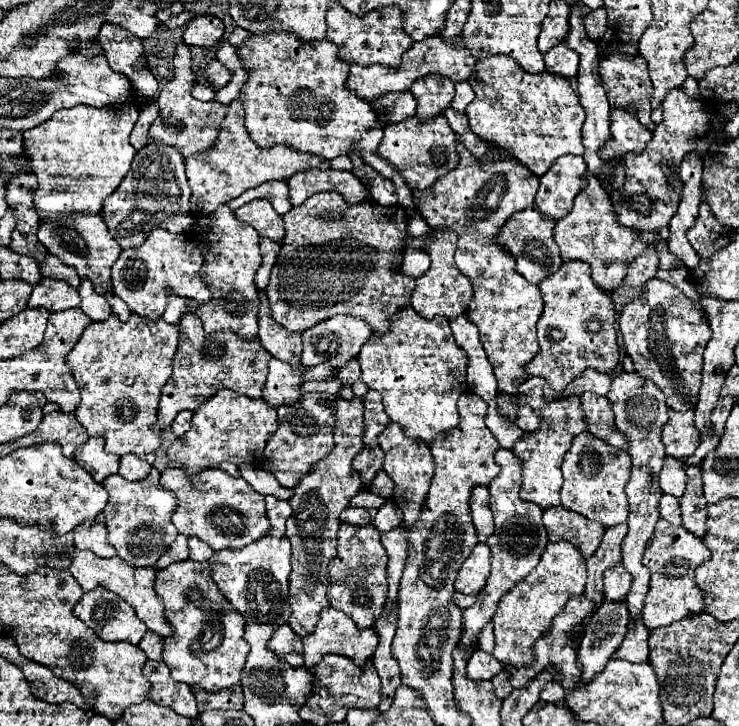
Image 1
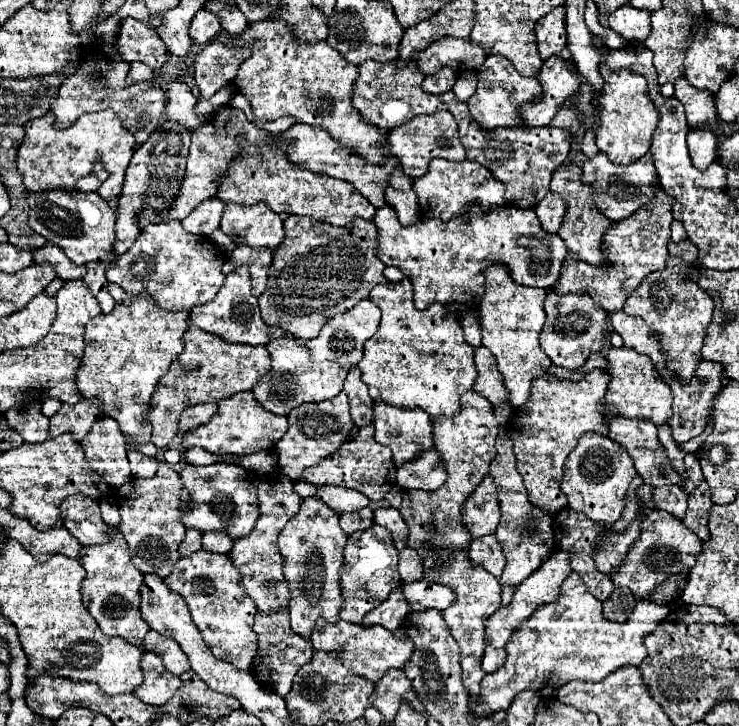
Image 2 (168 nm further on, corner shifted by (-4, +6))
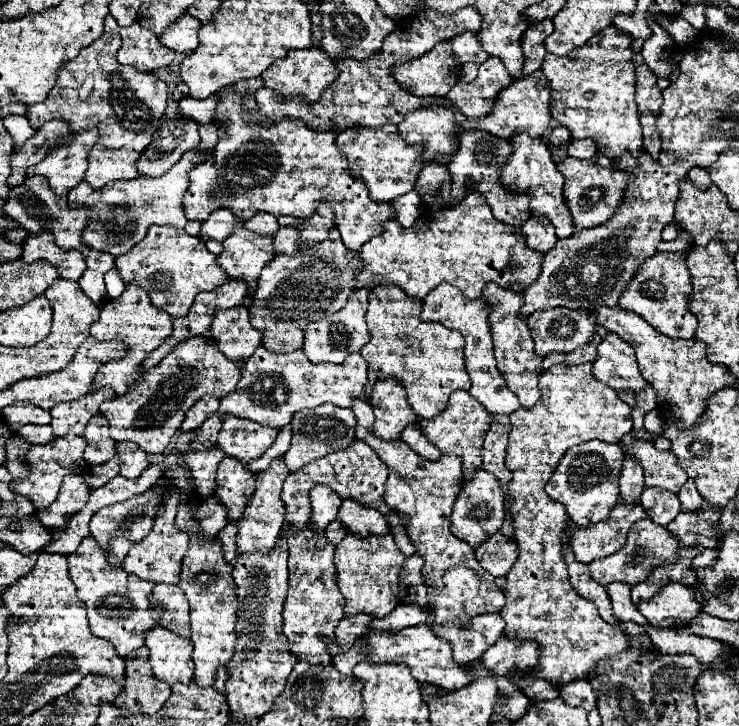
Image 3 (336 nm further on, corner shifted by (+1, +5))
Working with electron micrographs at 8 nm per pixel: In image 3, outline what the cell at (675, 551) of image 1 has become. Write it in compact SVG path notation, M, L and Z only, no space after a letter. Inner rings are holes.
M646 517L646 519L636 521L630 527L626 545L620 551L612 553L612 555L608 555L604 559L592 561L588 565L588 569L590 569L592 579L598 581L600 585L608 585L608 583L614 583L614 581L636 585L636 583L642 583L644 579L648 579L648 575L652 573L652 567L658 567L660 563L672 563L672 559L676 559L676 537L668 535L666 527L654 525Z

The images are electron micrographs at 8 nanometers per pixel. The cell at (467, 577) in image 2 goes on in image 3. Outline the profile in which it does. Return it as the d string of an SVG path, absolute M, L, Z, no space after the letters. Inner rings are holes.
M356 399L352 411L356 413L358 425L356 425L356 439L368 443L376 455L388 465L388 481L386 481L386 493L384 493L384 501L386 505L400 513L400 515L408 515L408 523L406 523L406 535L412 541L412 545L416 547L416 553L424 557L424 581L428 585L428 597L434 599L434 617L438 623L446 623L448 619L460 619L462 623L468 623L472 617L483 613L498 613L502 609L504 603L504 593L496 587L494 577L488 575L486 571L478 571L480 579L482 579L482 593L484 595L476 595L470 603L446 603L444 599L444 585L442 585L442 577L446 573L448 567L452 565L474 565L474 549L460 541L458 537L454 537L450 533L450 513L452 513L452 505L462 489L462 459L456 455L440 455L438 461L428 461L420 455L416 455L408 445L404 445L402 441L384 441L376 435L372 435L372 407L362 401Z

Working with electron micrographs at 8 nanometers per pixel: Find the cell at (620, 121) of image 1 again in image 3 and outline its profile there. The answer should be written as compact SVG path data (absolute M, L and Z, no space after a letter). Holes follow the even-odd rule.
M612 25L564 57L546 53L542 71L552 89L550 115L570 129L572 137L594 139L598 151L610 159L622 153L640 155L642 125L634 101L636 75L632 63L632 37L628 33Z

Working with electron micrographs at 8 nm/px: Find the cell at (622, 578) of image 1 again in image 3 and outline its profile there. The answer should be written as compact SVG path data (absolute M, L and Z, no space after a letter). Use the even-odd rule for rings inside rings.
M620 497L608 519L592 523L590 527L574 529L570 537L570 549L576 561L586 565L594 559L616 553L626 543L626 533L630 525L644 517L644 507L640 507L640 503L628 503Z

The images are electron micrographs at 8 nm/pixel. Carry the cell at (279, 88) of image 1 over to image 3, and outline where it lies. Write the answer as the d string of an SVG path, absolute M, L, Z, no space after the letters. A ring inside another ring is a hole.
M308 47L302 51L290 51L286 59L272 63L260 77L268 89L274 89L282 95L308 95L312 101L316 95L320 95L320 91L324 91L324 87L332 85L336 79L336 67L332 67L332 59L320 47Z

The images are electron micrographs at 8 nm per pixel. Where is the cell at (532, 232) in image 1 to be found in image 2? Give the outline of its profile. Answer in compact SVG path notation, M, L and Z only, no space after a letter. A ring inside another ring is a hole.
M385 204L375 214L375 224L379 228L379 258L385 266L397 266L403 270L405 276L413 282L413 302L419 310L429 308L431 304L461 304L465 308L477 308L481 286L483 286L483 270L493 264L501 262L509 268L513 274L513 280L523 286L537 286L537 288L553 288L553 284L559 280L561 264L567 256L565 242L559 238L559 234L545 232L541 222L535 216L533 208L513 208L505 206L501 210L493 210L489 214L481 214L477 206L469 208L469 222L463 222L461 218L451 218L449 222L443 222L439 218L421 218L413 226L401 226L397 220L395 210Z

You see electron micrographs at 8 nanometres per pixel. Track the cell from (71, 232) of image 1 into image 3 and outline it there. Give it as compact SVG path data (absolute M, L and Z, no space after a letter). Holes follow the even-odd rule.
M34 175L30 179L26 179L22 185L14 187L12 193L6 199L6 205L2 209L2 213L14 221L18 221L28 233L42 233L42 231L50 231L56 237L56 245L62 251L70 251L70 249L78 249L78 251L86 251L86 247L80 243L80 235L84 229L84 223L88 221L84 207L80 209L70 209L66 203L66 197L58 197L52 195L52 189L48 187L48 181L40 175Z

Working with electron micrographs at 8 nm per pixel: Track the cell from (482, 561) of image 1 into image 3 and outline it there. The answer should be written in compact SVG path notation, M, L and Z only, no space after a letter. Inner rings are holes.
M496 533L492 539L476 547L476 561L492 575L500 577L506 575L508 569L518 559L518 547L514 539L506 539L504 535Z

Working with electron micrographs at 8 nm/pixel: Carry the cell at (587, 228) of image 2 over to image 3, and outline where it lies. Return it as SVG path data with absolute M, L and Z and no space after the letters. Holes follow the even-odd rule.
M518 131L516 135L510 137L512 143L512 153L508 155L508 161L500 169L500 183L504 189L512 193L528 193L530 199L530 213L534 217L546 217L556 229L556 237L564 239L574 233L572 227L572 217L568 215L568 207L564 205L562 197L562 185L564 177L556 169L556 163L552 161L550 149L544 143L544 139L532 139L528 133Z

